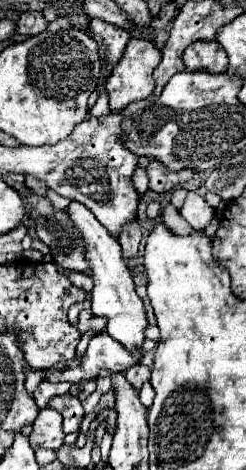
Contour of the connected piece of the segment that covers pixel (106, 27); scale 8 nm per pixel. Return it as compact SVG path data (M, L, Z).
M92 18L90 20L90 28L92 28L94 34L100 34L104 38L104 42L106 42L106 48L108 48L106 50L106 54L108 54L106 72L110 74L112 68L116 66L116 62L120 60L128 40L130 40L130 32L126 32L122 28L116 28L114 24L108 24L108 22L100 20L100 18Z

